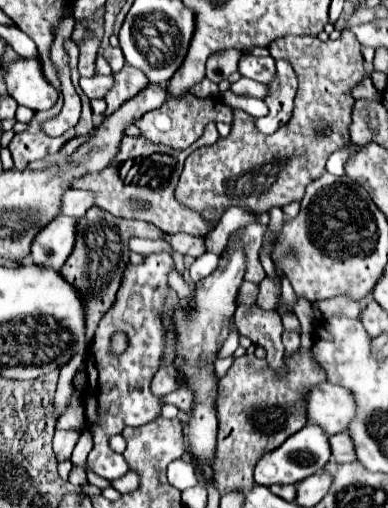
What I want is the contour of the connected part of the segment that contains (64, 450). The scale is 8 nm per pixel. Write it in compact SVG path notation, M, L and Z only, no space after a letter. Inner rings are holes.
M69 429L69 431L55 431L55 437L53 437L53 451L57 455L59 461L65 461L71 457L73 453L73 447L79 439L79 431L77 429Z

